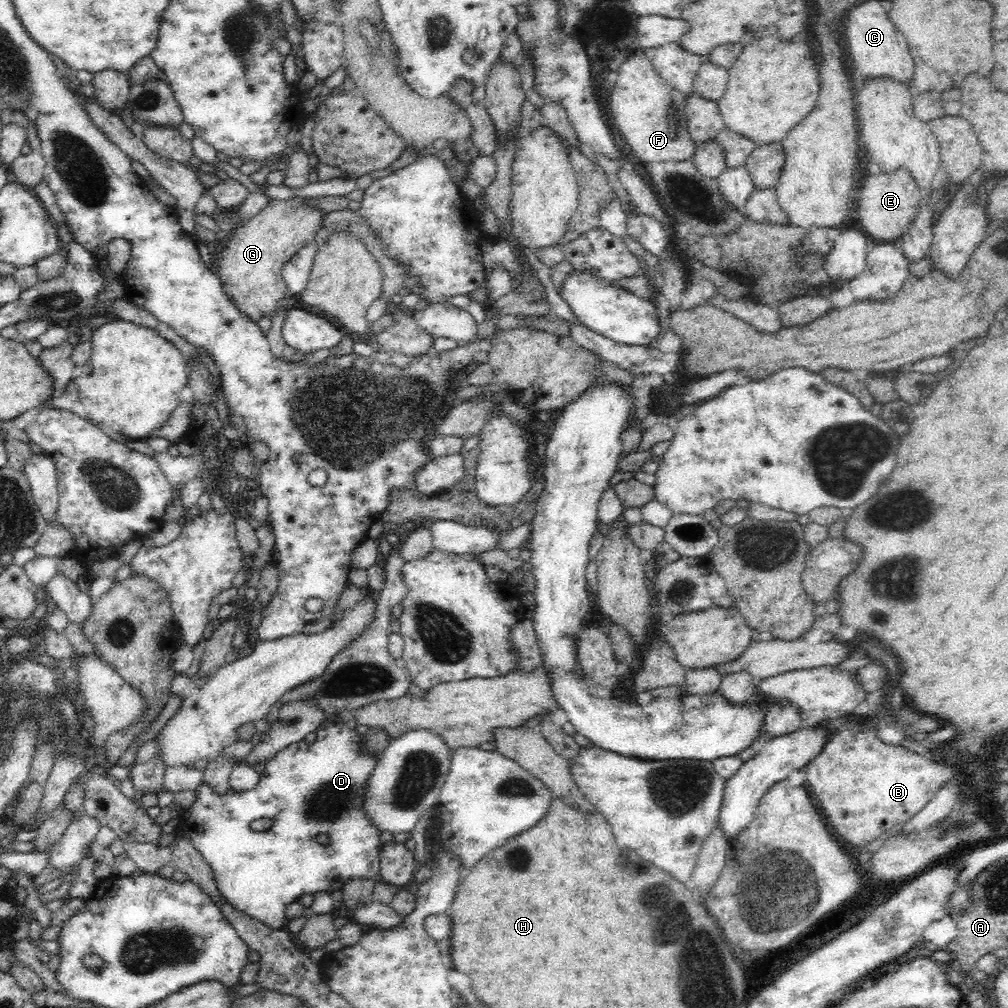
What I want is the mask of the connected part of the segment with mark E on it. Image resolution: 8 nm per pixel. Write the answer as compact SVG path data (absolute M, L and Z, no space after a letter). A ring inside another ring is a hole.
M896 167L896 170L888 171L886 174L876 175L869 171L858 186L855 203L860 222L859 229L867 237L880 242L896 241L903 236L921 205L922 190L912 174L904 167Z

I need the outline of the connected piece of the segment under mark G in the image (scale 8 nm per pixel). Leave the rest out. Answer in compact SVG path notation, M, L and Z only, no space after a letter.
M290 198L270 200L269 204L256 214L246 220L244 224L237 226L231 232L231 236L227 242L226 249L220 252L220 262L217 276L224 284L224 291L232 297L232 301L236 301L236 307L244 313L248 313L248 317L252 321L257 321L262 316L269 316L275 311L280 304L282 298L288 296L286 284L282 277L284 264L296 254L302 246L310 244L314 241L316 234L324 229L323 218L325 212L316 208L309 208L307 203L311 198Z

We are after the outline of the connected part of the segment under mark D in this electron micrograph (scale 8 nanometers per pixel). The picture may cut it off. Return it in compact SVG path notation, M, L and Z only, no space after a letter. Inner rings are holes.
M337 714L328 716L329 721L323 727L318 727L315 730L316 740L314 742L306 742L304 739L294 742L294 744L290 744L290 746L286 746L286 748L280 750L274 758L267 760L264 770L260 773L258 784L254 788L245 791L236 791L231 788L226 794L216 794L211 786L202 782L196 788L196 800L186 810L188 811L188 818L182 818L180 825L177 827L177 830L180 830L182 835L190 838L194 848L200 852L204 860L211 866L219 894L221 897L224 897L224 901L228 901L228 904L232 905L232 908L238 909L238 911L246 913L249 917L254 917L276 929L285 926L284 912L286 906L297 900L298 897L304 894L318 894L318 892L332 893L334 890L341 890L350 878L376 878L380 874L378 858L380 850L382 850L384 845L380 841L382 831L376 829L376 825L366 817L362 806L364 804L364 794L366 794L366 788L368 788L368 778L370 778L370 774L374 770L376 762L378 762L379 755L372 755L372 753L366 755L360 749L363 748L363 734L356 733L354 728L340 721L340 717L337 719L336 717ZM260 818L273 820L274 824L268 830L251 830L249 827L251 822L260 820Z

